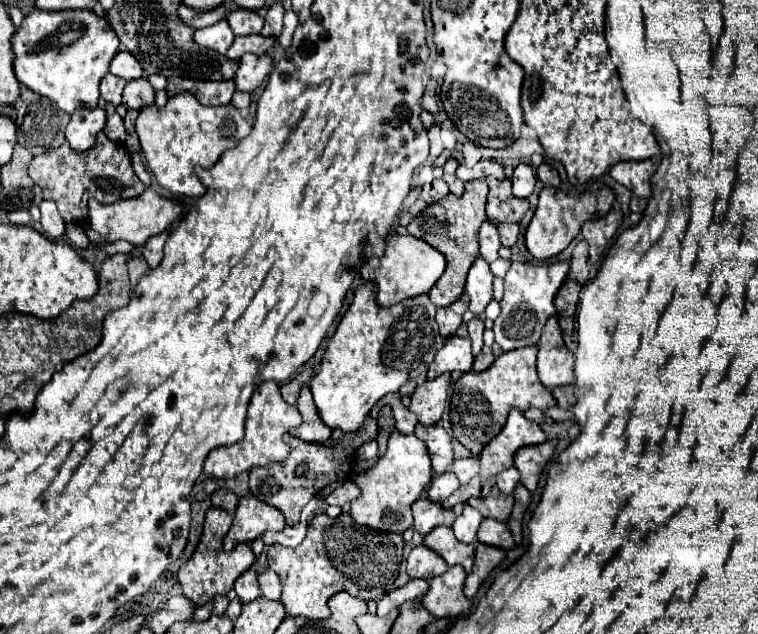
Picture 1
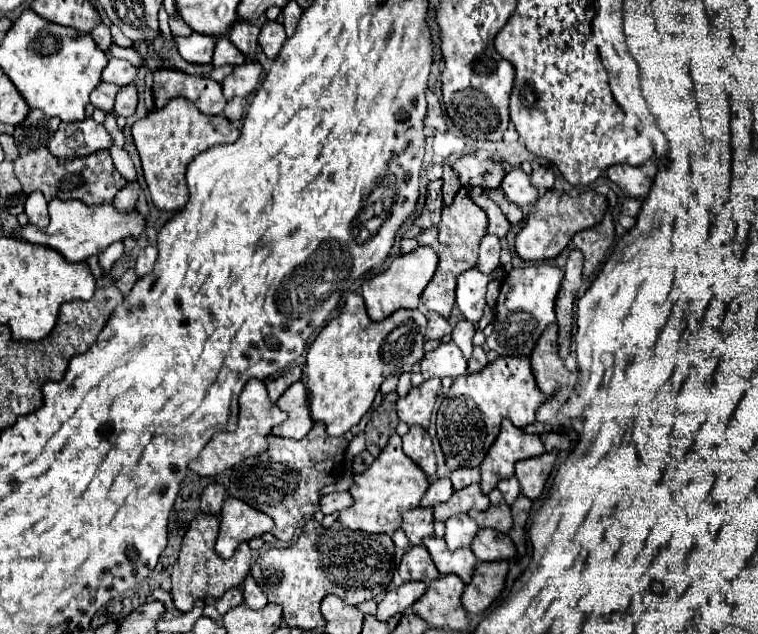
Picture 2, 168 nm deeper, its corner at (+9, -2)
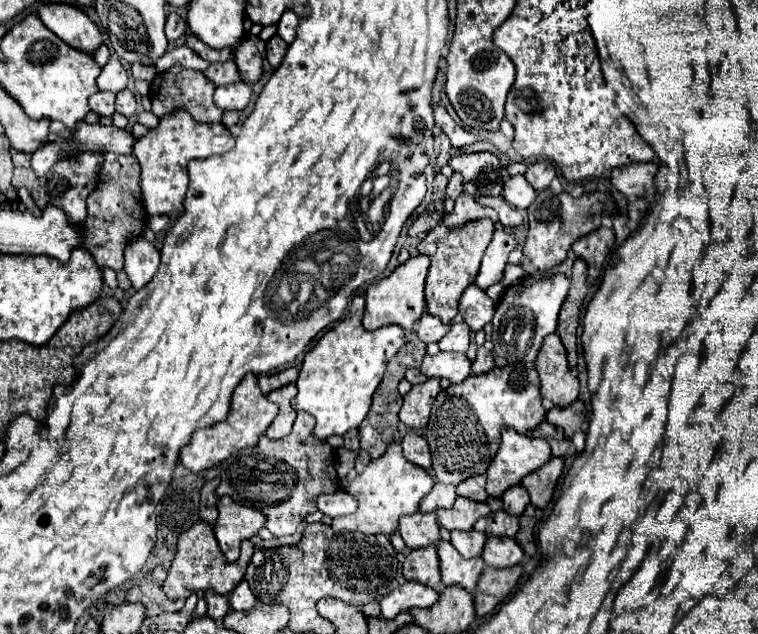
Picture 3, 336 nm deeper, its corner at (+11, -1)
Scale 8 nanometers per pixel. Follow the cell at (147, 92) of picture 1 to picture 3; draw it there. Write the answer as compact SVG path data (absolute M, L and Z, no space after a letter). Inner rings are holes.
M125 88L125 90L121 90L121 92L117 92L117 112L119 114L123 114L123 116L133 116L135 114L135 106L137 106L137 100L135 100L135 94L129 90L129 88Z

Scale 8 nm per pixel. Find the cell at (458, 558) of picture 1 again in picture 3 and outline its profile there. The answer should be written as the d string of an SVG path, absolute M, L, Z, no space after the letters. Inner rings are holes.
M439 540L437 542L437 554L439 554L439 568L441 568L441 580L445 586L459 584L467 588L469 592L475 590L479 574L485 570L483 558L471 558L465 560L449 542Z

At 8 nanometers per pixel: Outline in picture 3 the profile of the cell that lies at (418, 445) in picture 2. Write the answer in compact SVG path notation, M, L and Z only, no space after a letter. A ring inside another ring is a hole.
M407 432L403 436L401 446L403 446L403 456L409 462L413 462L413 464L417 464L417 466L421 466L425 470L431 468L431 454L429 454L427 440L423 436L419 436L415 432Z

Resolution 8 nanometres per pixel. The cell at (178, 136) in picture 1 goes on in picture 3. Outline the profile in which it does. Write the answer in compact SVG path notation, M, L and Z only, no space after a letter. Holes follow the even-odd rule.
M173 110L169 116L163 116L159 120L159 126L151 128L145 136L137 138L133 146L133 154L141 164L141 198L147 214L181 214L187 190L187 162L193 158L223 154L231 150L233 144L235 138L221 122L201 124L191 120L189 112L185 110Z

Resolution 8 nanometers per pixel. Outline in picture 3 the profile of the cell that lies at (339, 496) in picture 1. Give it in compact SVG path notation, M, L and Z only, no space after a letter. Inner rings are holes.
M337 490L335 494L321 494L317 498L317 508L331 516L331 518L337 518L337 516L347 516L347 514L353 514L355 508L357 508L357 500L347 494L347 492L341 492Z

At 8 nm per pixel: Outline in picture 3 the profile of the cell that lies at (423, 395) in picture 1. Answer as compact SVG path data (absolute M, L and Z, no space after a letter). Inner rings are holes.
M429 378L423 384L415 384L411 392L403 398L403 406L399 410L399 420L407 424L411 430L421 430L429 422L429 414L437 394L441 392L439 378Z

